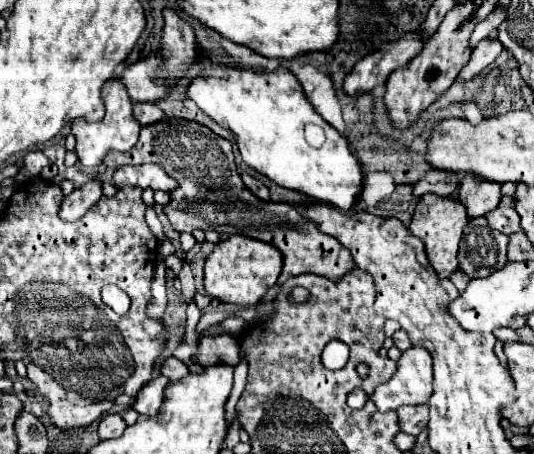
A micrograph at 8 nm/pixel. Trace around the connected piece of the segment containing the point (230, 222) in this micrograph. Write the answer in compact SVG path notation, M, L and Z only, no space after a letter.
M165 118L143 126L139 140L131 150L163 150L163 170L177 180L177 188L169 192L171 200L163 206L163 212L177 232L215 230L227 236L245 234L279 248L283 254L283 272L277 286L303 272L337 280L337 276L343 276L353 268L347 248L343 248L333 236L319 232L315 224L303 220L295 204L263 202L253 196L237 174L231 142L217 136L207 126L181 118Z

